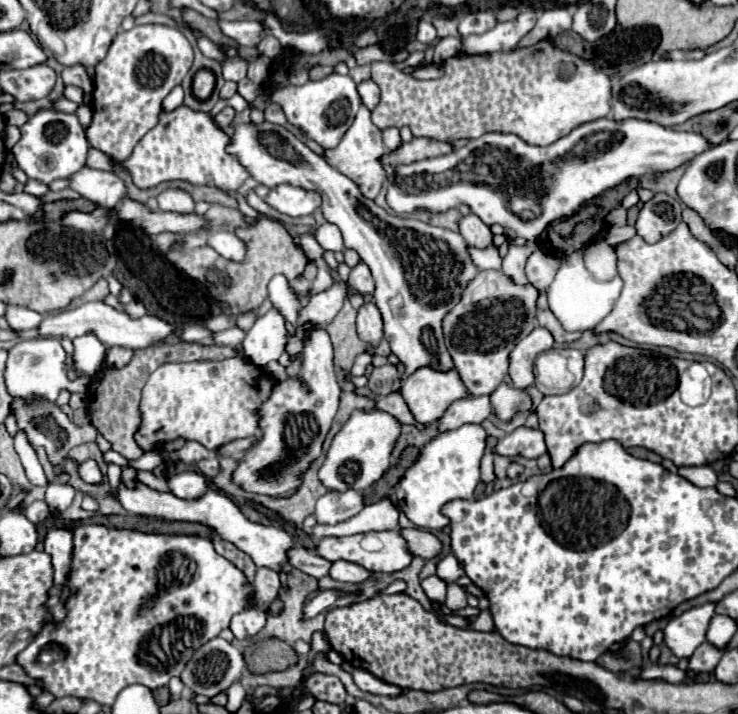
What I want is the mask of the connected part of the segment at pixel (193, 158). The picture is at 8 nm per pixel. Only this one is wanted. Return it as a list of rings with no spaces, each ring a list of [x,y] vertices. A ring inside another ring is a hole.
[[[236,93],[232,99],[220,101],[212,109],[212,113],[192,111],[186,105],[178,107],[172,113],[162,113],[158,125],[152,127],[138,141],[138,145],[132,151],[132,157],[128,157],[128,161],[120,161],[120,165],[128,171],[132,183],[138,189],[150,189],[150,187],[156,187],[158,183],[166,183],[166,181],[186,181],[190,185],[208,185],[208,187],[216,187],[220,191],[240,189],[240,185],[250,175],[236,161],[236,157],[226,153],[226,145],[228,145],[230,139],[214,123],[214,115],[222,107],[228,107],[228,105],[234,107],[234,109],[248,107],[246,99],[242,99]]]

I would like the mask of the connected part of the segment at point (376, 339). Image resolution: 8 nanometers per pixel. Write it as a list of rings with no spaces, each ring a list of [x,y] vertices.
[[[372,301],[364,303],[360,309],[358,309],[358,319],[356,319],[356,325],[358,325],[358,337],[362,341],[366,341],[370,347],[376,347],[382,339],[382,317],[380,317],[380,311],[376,309],[376,305]]]

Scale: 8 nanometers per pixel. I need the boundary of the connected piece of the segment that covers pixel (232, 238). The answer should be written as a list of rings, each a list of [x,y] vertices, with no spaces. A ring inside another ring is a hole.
[[[210,231],[206,241],[212,249],[216,249],[226,259],[232,259],[232,261],[244,259],[244,243],[230,231]]]

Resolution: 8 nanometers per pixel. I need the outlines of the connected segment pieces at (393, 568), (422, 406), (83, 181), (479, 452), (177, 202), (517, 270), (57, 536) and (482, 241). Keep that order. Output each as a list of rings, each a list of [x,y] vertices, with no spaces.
[[[372,531],[372,533],[362,533],[362,535],[350,535],[350,537],[324,537],[316,553],[322,555],[328,561],[350,561],[356,565],[362,565],[368,571],[380,571],[380,573],[396,573],[406,569],[414,555],[408,549],[408,543],[404,541],[400,531]]]
[[[422,367],[414,375],[406,377],[402,397],[418,423],[432,425],[444,415],[452,401],[468,397],[468,393],[454,369],[442,373]]]
[[[84,165],[84,169],[76,171],[68,179],[70,179],[72,191],[76,191],[78,195],[102,207],[112,209],[118,205],[118,199],[126,195],[124,183],[110,171],[98,171],[98,169],[90,169]]]
[[[462,425],[460,429],[440,431],[422,449],[416,461],[406,469],[402,479],[394,485],[398,507],[415,527],[429,531],[450,525],[442,515],[442,507],[454,499],[472,499],[480,483],[480,459],[486,451],[486,431],[482,425]]]
[[[168,189],[158,195],[158,207],[160,207],[160,211],[190,213],[190,211],[194,211],[194,201],[182,189]]]
[[[530,241],[524,245],[510,245],[502,263],[502,271],[508,277],[512,277],[516,283],[528,283],[524,275],[524,265],[534,251],[536,251],[536,243],[530,243]]]
[[[66,529],[48,531],[44,547],[44,551],[52,557],[54,585],[64,585],[72,563],[72,533]]]
[[[474,213],[464,215],[458,219],[458,227],[460,227],[460,235],[468,241],[468,245],[474,247],[486,247],[492,243],[492,231],[488,225],[484,225]]]

